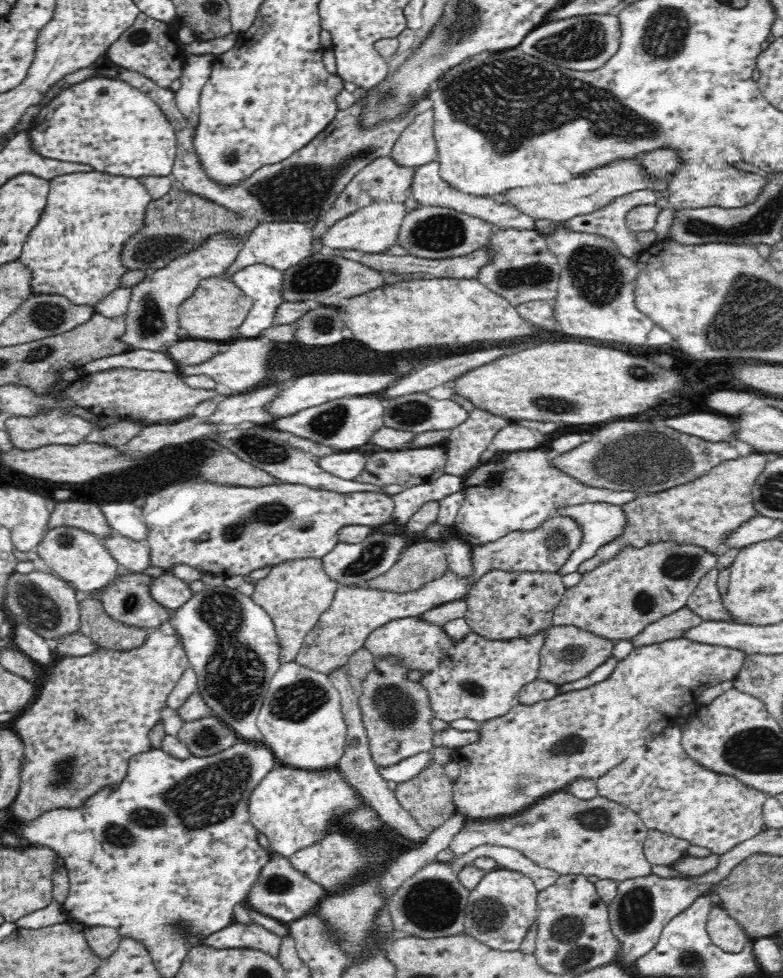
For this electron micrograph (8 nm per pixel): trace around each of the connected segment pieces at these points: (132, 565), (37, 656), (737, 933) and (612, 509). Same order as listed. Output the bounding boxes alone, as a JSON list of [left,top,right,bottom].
[[103,534,152,573],[12,624,59,666],[707,905,750,953],[556,502,630,576]]

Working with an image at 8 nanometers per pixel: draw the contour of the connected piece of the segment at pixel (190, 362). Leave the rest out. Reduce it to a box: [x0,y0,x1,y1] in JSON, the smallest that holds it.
[166,336,226,366]

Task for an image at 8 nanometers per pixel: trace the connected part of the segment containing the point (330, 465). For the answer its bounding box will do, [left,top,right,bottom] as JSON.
[317,451,367,480]

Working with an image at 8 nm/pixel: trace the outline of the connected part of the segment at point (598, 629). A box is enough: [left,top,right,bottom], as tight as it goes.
[552,540,721,642]

